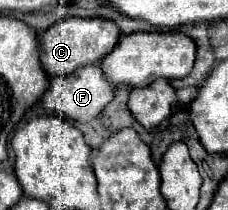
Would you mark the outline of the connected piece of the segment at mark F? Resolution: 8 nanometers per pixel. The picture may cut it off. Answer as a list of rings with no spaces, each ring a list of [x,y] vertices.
[[[97,65],[81,67],[75,73],[71,73],[69,77],[65,77],[65,81],[67,81],[65,85],[59,85],[57,79],[51,79],[51,85],[41,99],[41,105],[47,111],[57,111],[57,113],[71,117],[73,121],[87,123],[87,121],[95,119],[103,111],[103,107],[113,99],[113,87],[109,87],[109,83],[105,83],[105,79],[101,79],[101,71],[97,71]]]

